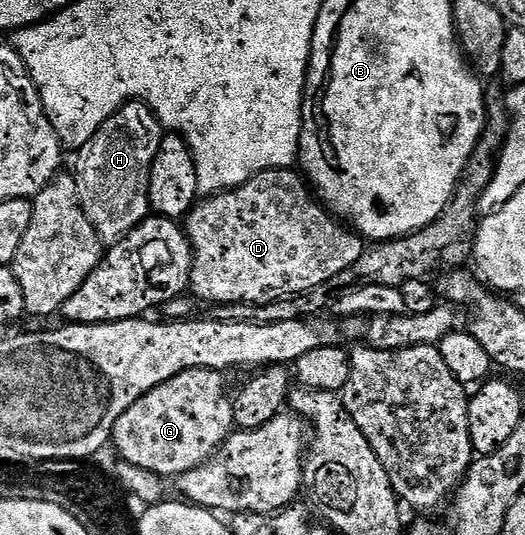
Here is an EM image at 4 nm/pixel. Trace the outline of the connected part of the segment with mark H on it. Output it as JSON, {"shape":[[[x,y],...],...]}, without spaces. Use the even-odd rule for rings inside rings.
{"shape":[[[133,101],[118,108],[98,129],[98,133],[94,133],[87,147],[83,148],[84,160],[80,163],[80,171],[75,172],[78,197],[86,217],[90,217],[94,229],[100,234],[101,243],[105,245],[116,243],[134,230],[142,220],[149,218],[150,169],[154,165],[158,145],[163,141],[165,134],[154,112],[146,104]]]}

